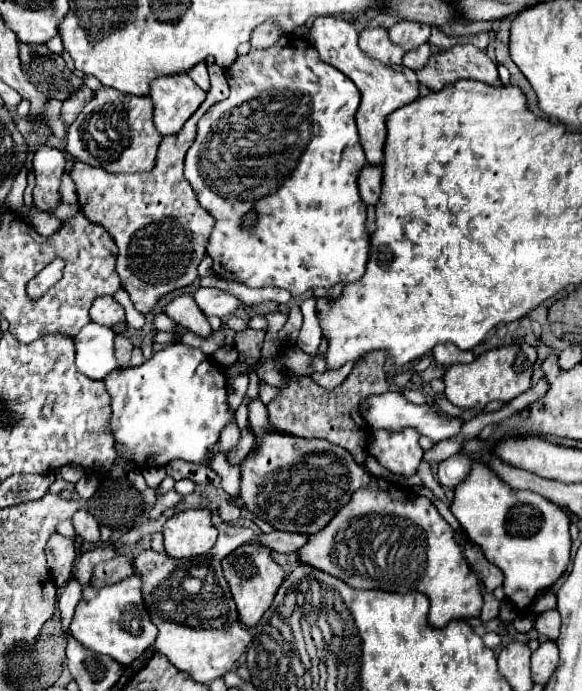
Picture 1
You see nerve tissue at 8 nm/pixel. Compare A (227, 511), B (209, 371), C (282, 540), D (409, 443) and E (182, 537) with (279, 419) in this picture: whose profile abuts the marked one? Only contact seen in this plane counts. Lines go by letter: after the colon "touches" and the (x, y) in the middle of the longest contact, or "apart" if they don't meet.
A: apart
B: apart
C: apart
D: touches (367, 442)
E: apart

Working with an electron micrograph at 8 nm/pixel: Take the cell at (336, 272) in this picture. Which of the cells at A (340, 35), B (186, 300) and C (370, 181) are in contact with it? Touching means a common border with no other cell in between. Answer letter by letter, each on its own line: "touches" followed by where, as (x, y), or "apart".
A: touches (355, 87)
B: apart
C: touches (358, 186)

